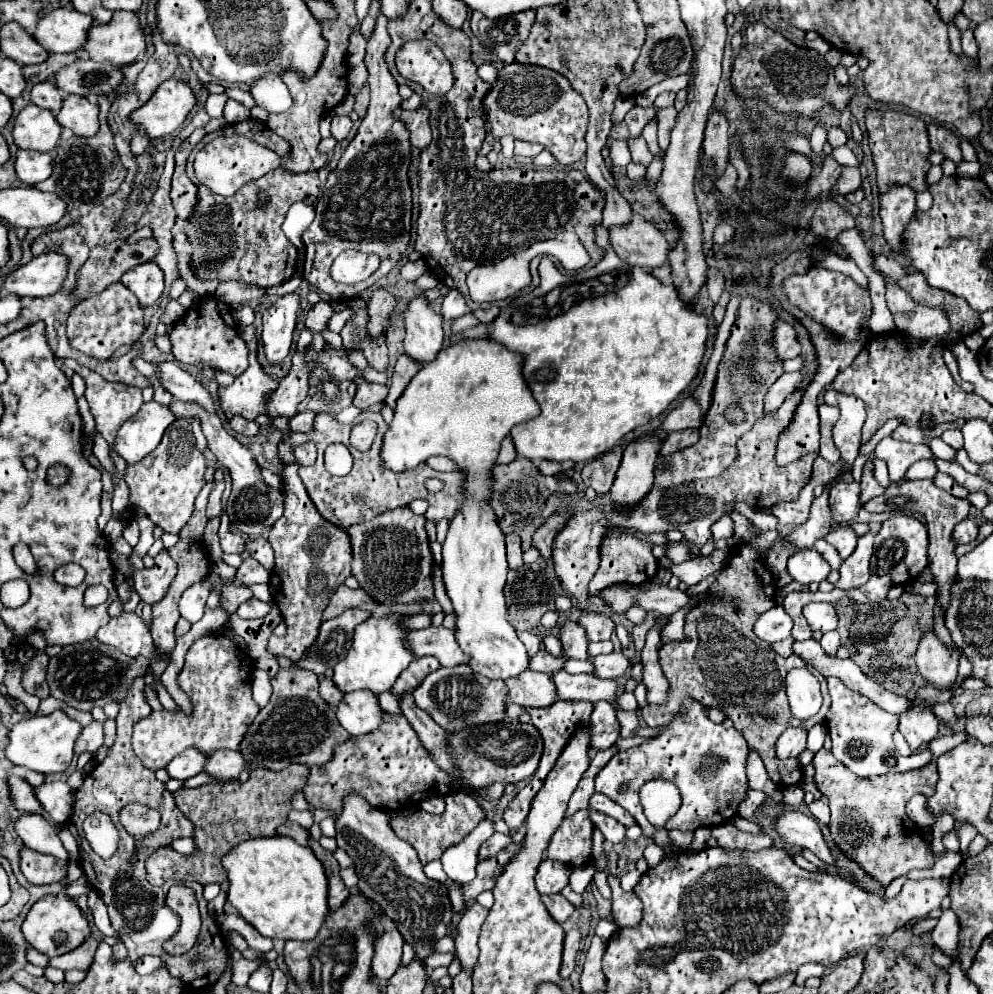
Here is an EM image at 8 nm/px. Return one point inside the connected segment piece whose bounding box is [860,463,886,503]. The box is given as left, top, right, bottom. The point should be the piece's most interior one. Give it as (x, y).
(870, 487)

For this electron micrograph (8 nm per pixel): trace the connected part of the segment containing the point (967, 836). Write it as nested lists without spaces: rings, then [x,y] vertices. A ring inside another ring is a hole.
[[[958,823],[958,833],[960,833],[960,851],[966,851],[970,841],[976,837],[976,829],[968,823]]]

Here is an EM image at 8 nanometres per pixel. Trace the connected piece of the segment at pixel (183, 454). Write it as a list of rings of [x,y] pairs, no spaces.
[[[176,419],[164,433],[160,445],[142,461],[126,467],[126,483],[130,487],[132,505],[138,505],[156,527],[166,533],[178,533],[194,511],[194,499],[204,487],[206,459],[196,449],[196,439],[188,419]]]

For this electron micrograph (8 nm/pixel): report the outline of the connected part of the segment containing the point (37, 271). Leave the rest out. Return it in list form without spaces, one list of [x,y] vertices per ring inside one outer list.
[[[42,253],[4,279],[4,289],[20,297],[48,297],[62,289],[68,273],[68,255]]]

